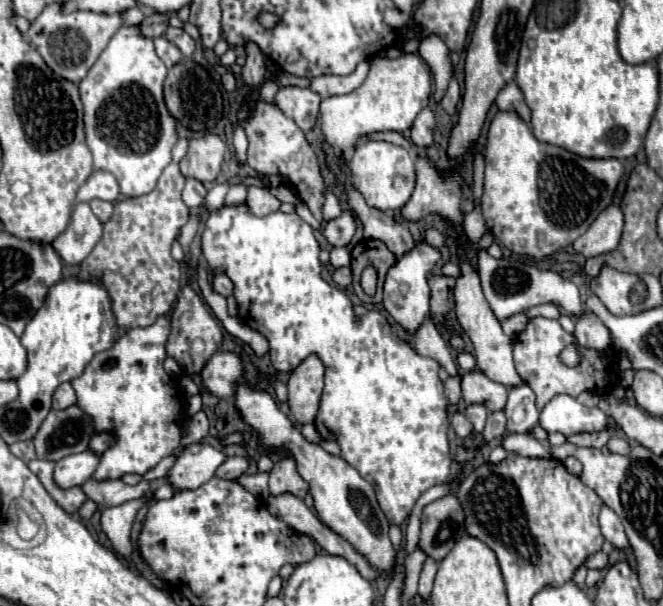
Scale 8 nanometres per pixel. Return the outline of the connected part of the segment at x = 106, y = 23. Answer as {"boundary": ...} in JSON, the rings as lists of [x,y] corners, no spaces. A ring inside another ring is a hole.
{"boundary":[[[54,3],[44,7],[44,11],[30,23],[30,29],[24,33],[24,39],[38,49],[38,53],[54,73],[58,73],[68,81],[80,83],[86,77],[88,69],[94,65],[104,45],[108,45],[110,37],[120,27],[122,27],[120,13],[104,15],[104,13],[92,13],[92,11],[76,11],[76,13],[64,15],[60,13],[60,5]]]}

